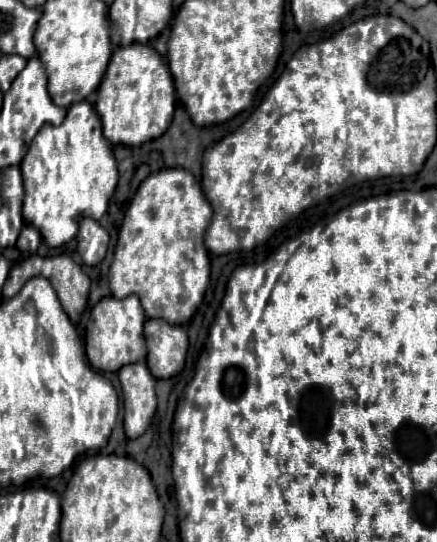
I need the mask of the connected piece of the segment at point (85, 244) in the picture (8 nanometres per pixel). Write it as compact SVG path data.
M85 217L79 223L77 233L77 251L85 265L97 265L103 261L109 247L109 233L91 217Z

